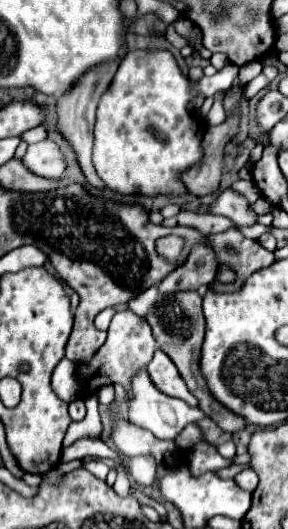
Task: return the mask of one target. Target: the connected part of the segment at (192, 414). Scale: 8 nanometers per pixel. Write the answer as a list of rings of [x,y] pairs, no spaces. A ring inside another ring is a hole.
[[[141,369],[135,377],[133,377],[133,401],[129,403],[131,407],[128,408],[128,418],[133,425],[139,425],[141,429],[149,429],[157,439],[175,439],[183,427],[187,423],[193,423],[197,419],[203,419],[203,411],[199,407],[189,407],[187,403],[183,403],[181,399],[175,397],[167,397],[165,393],[161,393],[149,379],[147,369]]]

